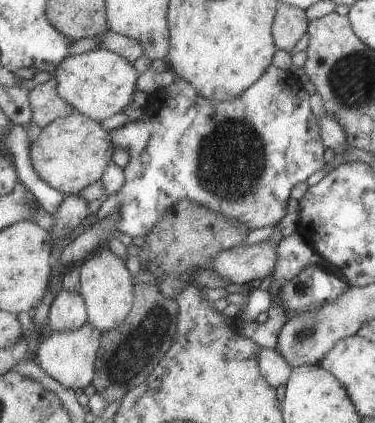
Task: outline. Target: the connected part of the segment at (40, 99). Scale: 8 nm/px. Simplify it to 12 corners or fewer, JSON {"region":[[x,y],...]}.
{"region":[[54,76],[29,92],[33,122],[44,129],[75,109]]}

